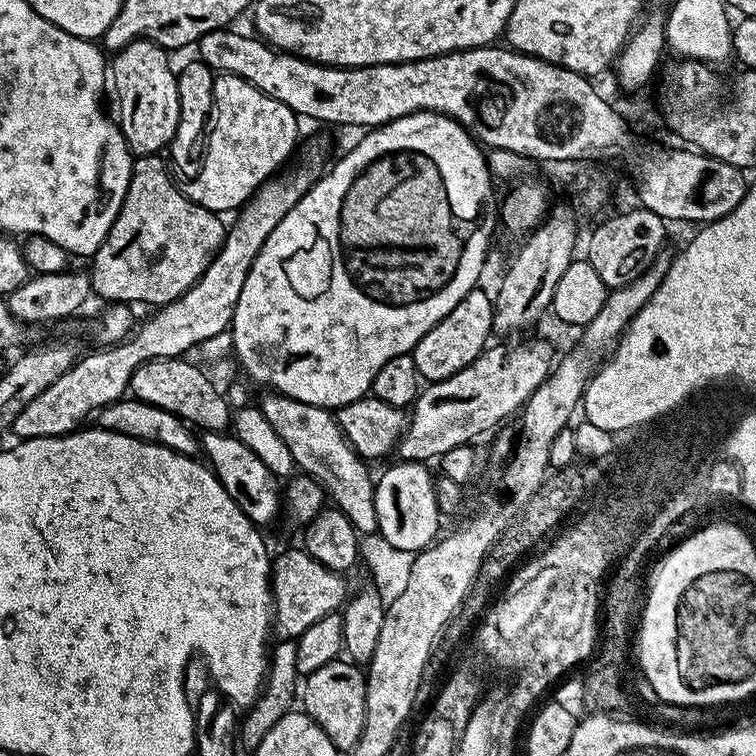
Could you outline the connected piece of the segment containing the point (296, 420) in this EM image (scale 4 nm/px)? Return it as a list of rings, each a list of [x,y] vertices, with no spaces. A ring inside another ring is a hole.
[[[268,394],[258,401],[260,413],[274,426],[278,438],[286,442],[297,469],[311,476],[324,489],[327,499],[341,508],[361,534],[377,531],[374,476],[368,473],[369,465],[350,446],[342,434],[335,415],[327,408],[292,400],[283,394]]]

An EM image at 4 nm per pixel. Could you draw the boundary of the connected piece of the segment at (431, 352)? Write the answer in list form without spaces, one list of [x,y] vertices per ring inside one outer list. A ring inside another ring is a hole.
[[[483,287],[473,288],[446,318],[442,318],[435,324],[421,340],[416,343],[410,355],[414,358],[416,372],[425,381],[445,380],[458,370],[470,366],[474,358],[478,358],[485,348],[489,347],[491,337],[494,332],[494,300],[491,295],[483,292]]]

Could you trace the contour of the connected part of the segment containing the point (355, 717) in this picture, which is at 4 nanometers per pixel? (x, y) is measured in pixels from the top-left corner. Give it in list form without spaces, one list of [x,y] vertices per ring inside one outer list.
[[[344,658],[331,660],[322,670],[314,670],[303,681],[303,711],[324,731],[334,742],[337,750],[351,750],[360,741],[366,718],[366,690],[368,681],[363,667],[349,662]]]

